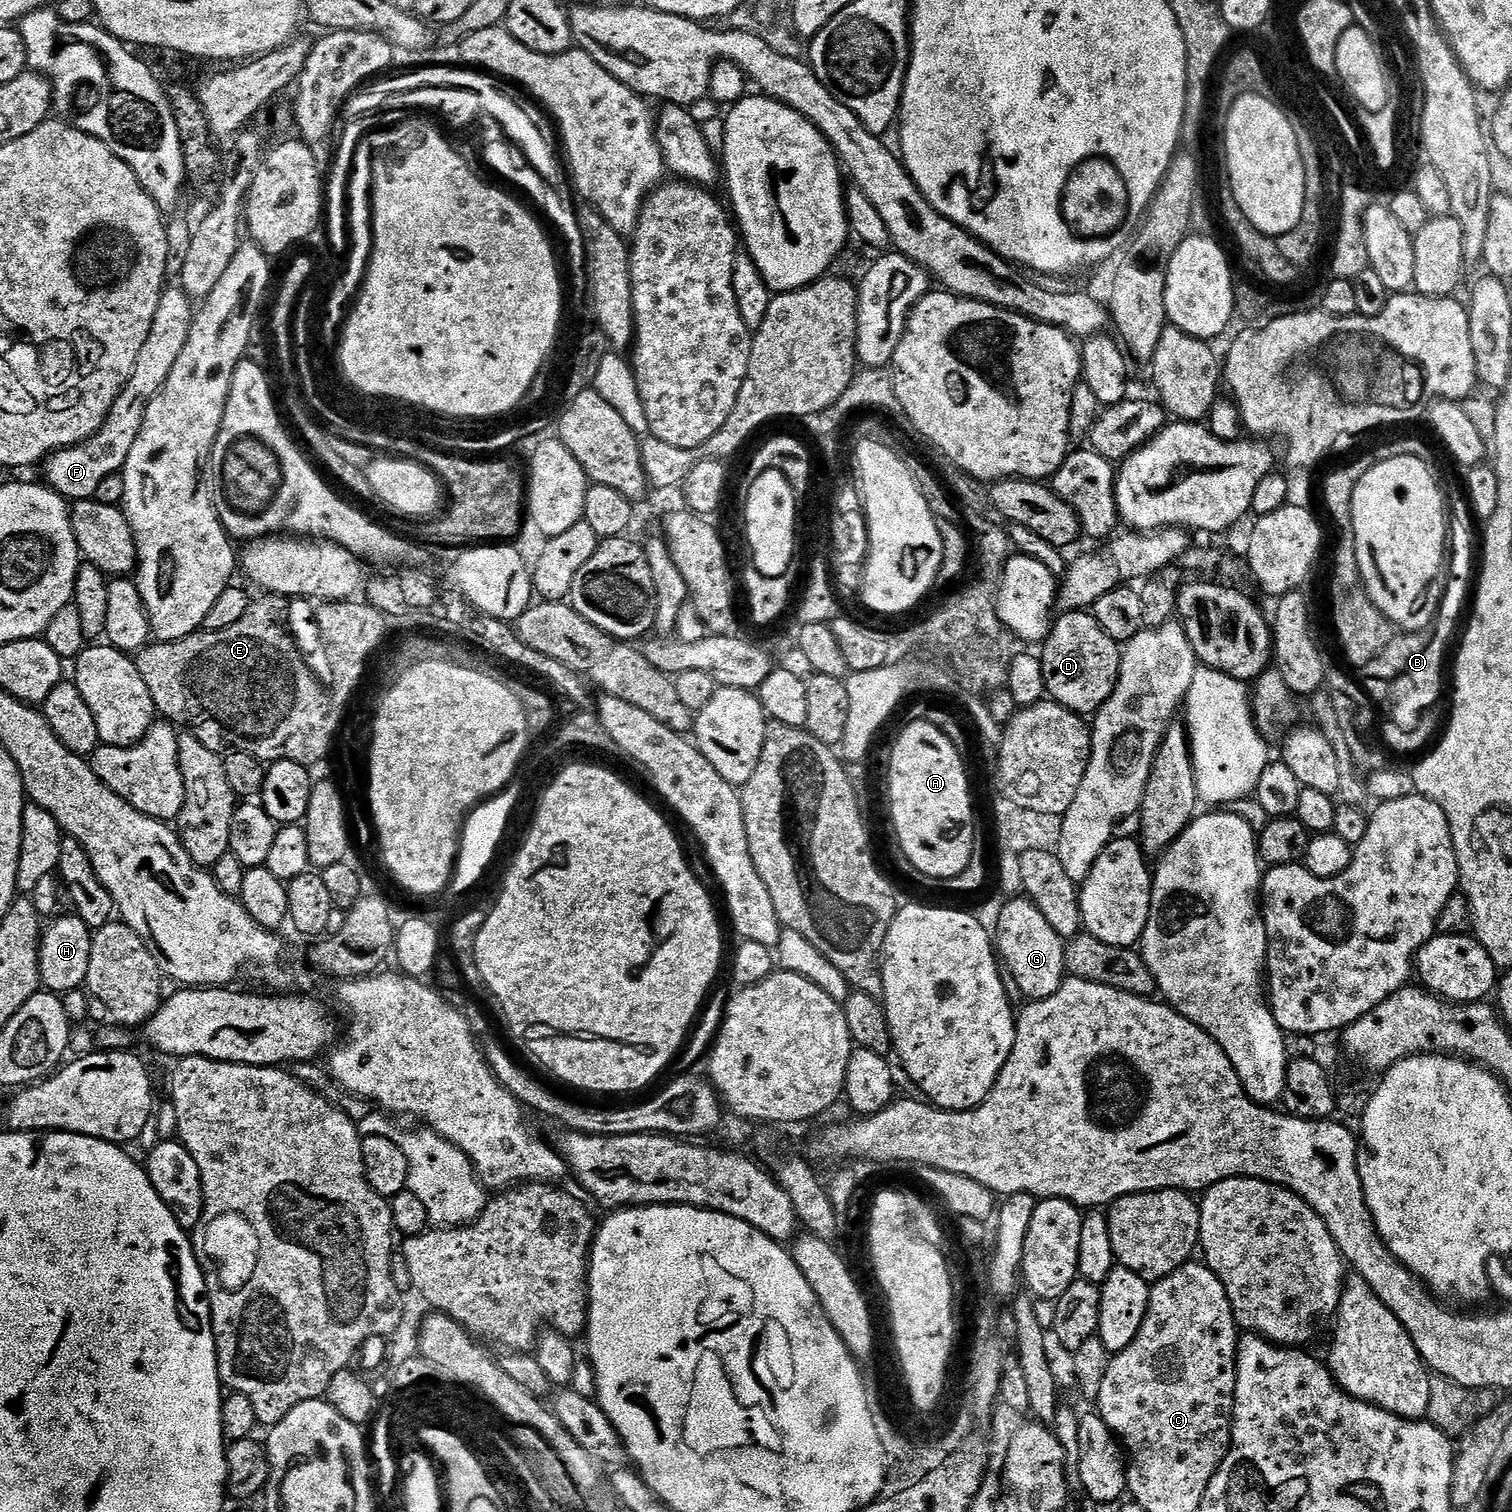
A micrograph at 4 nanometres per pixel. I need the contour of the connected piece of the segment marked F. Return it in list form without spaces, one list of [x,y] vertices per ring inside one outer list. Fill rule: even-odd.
[[[179,286],[165,287],[158,310],[154,310],[150,334],[138,354],[136,369],[125,382],[100,429],[89,440],[53,452],[45,459],[42,466],[45,483],[60,496],[72,502],[91,499],[105,478],[115,472],[123,473],[126,458],[130,458],[130,450],[134,447],[134,438],[138,438],[138,430],[142,430],[146,406],[150,406],[166,378],[170,378],[170,370],[174,370],[174,362],[178,362],[178,354],[182,354],[182,346],[186,346],[186,338],[190,338],[193,319],[194,300]]]

